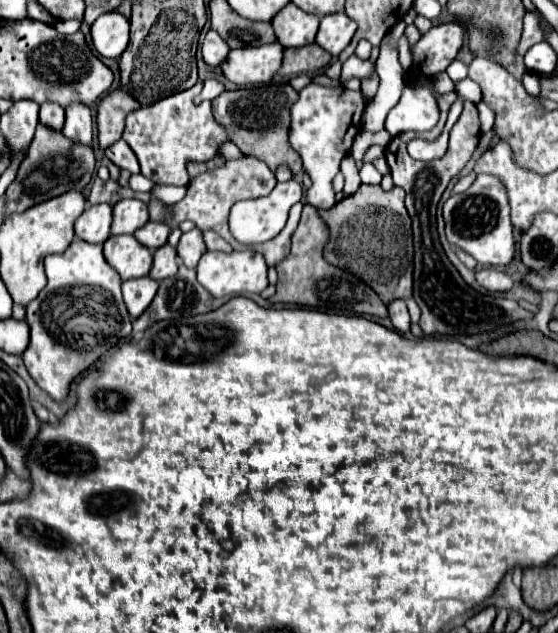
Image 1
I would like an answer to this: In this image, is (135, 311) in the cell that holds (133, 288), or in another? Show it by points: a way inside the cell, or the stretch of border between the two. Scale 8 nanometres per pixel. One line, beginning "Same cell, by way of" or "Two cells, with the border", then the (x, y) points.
Same cell, by way of (133, 306)

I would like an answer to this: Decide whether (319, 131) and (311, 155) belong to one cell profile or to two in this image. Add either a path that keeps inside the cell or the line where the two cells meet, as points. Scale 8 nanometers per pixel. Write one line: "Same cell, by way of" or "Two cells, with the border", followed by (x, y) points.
Same cell, by way of (318, 144)

